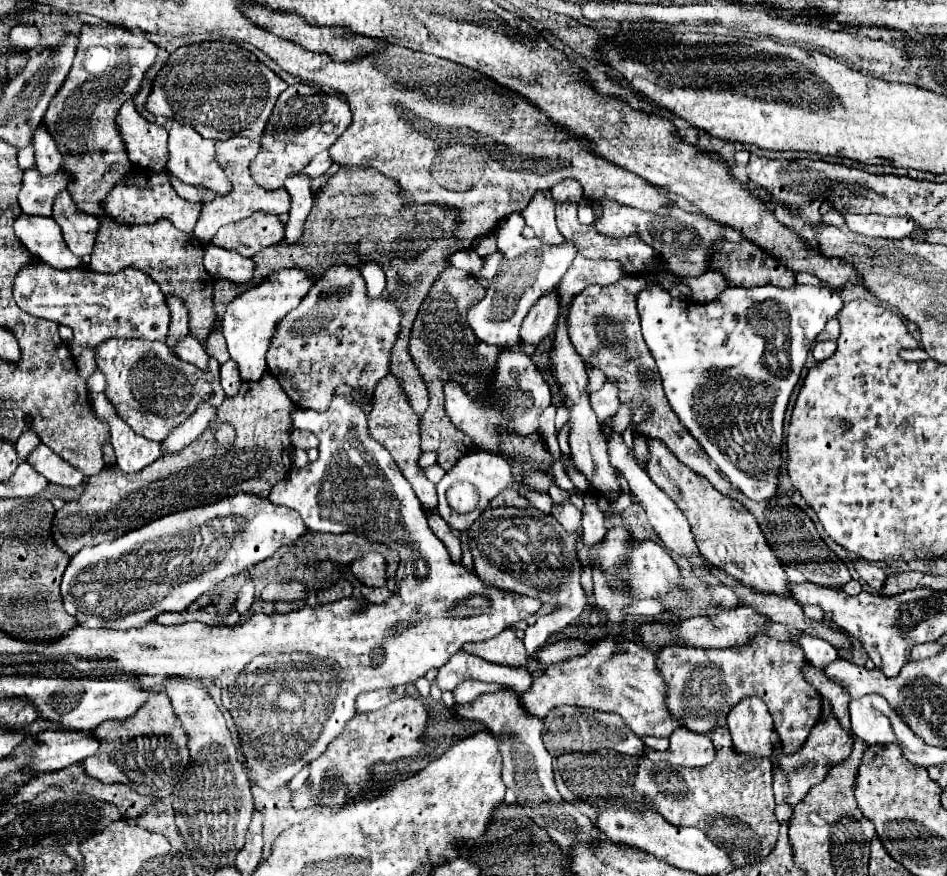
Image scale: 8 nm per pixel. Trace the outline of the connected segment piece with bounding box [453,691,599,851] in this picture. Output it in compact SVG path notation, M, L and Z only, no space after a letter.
M495 691L483 693L481 697L455 705L453 711L461 719L481 721L485 723L493 735L501 741L501 755L503 755L503 783L517 795L517 801L523 805L525 813L531 815L535 823L539 823L549 837L565 851L569 851L579 839L597 839L599 827L585 821L585 815L577 809L575 803L565 801L557 787L555 787L555 773L553 773L553 757L547 753L541 741L541 727L543 721L537 715L531 715L519 695L511 691Z

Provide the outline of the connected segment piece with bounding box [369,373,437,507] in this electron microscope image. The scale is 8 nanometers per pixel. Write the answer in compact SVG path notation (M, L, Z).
M393 373L383 377L383 381L379 381L379 385L375 389L373 409L369 413L369 431L371 431L371 437L375 437L381 445L385 445L389 449L397 467L401 469L405 479L413 485L413 491L419 497L419 501L423 505L435 507L437 505L435 485L425 477L425 471L417 463L423 453L421 451L421 417L413 411L409 399L407 399L407 393L403 391L401 379Z

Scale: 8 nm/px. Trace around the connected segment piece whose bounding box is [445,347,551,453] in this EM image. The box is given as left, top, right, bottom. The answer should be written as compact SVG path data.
M519 347L503 349L497 361L497 375L493 381L493 405L475 403L457 383L445 385L445 409L451 421L467 435L475 439L477 445L487 447L495 453L495 431L499 427L507 427L513 433L529 435L539 429L539 415L551 403L551 391L547 381L543 379L537 365L527 357Z

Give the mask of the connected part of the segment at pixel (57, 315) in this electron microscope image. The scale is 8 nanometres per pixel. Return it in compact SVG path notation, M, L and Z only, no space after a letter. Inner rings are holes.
M33 257L29 265L17 271L13 297L23 311L71 327L73 341L69 351L73 357L79 357L85 349L97 349L99 343L113 337L165 341L171 323L171 313L159 285L137 267L125 267L117 273L97 273L85 265L55 269Z

